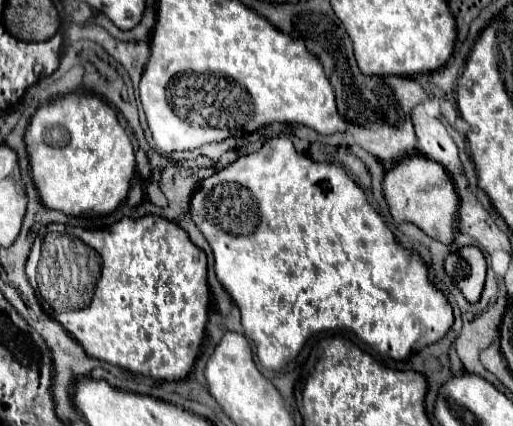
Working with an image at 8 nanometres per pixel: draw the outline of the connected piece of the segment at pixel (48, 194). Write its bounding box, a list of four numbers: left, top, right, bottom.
[26,92,136,216]

